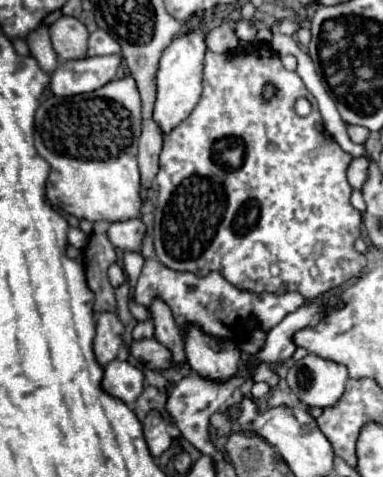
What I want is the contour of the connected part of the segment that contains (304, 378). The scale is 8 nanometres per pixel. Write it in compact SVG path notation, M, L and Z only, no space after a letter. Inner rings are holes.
M306 355L288 369L290 391L310 407L330 407L342 393L348 379L348 369L336 361L318 355Z

